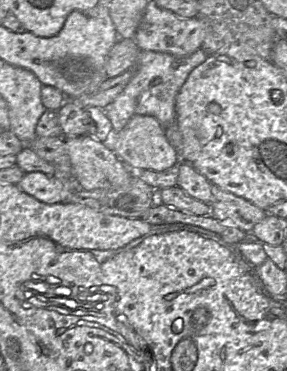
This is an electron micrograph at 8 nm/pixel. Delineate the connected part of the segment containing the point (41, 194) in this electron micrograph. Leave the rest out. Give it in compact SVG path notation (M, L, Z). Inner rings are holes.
M41 172L25 173L16 186L45 204L62 203L69 194L67 186L60 179Z

